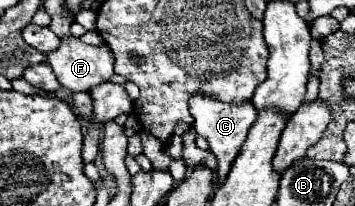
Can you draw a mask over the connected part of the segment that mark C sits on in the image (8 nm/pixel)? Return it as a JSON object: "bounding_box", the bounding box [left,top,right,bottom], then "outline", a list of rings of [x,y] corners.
{"bounding_box":[191,97,257,183],"outline":[[[193,97],[191,115],[195,117],[193,129],[197,131],[197,135],[207,139],[211,153],[217,157],[217,179],[219,179],[219,183],[223,183],[229,169],[231,169],[231,165],[233,165],[233,161],[235,161],[235,157],[241,151],[241,145],[247,137],[249,127],[257,119],[255,107],[251,107],[249,101],[243,103],[243,105],[227,105],[227,103],[209,99],[209,97]]]}

